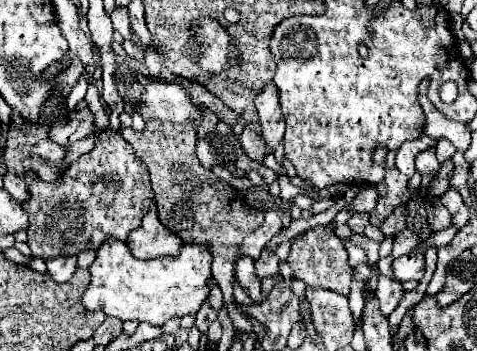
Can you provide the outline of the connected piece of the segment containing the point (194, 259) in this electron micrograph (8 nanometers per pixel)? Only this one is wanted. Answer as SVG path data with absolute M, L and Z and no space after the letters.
M106 239L96 251L96 261L90 265L92 281L86 287L86 293L82 293L80 301L88 311L104 311L106 315L118 317L122 321L148 321L150 325L164 325L172 317L196 313L200 305L206 301L208 297L206 281L212 277L210 263L212 263L212 255L204 245L186 243L178 257L158 257L152 261L142 261L132 255L130 247L124 241Z

